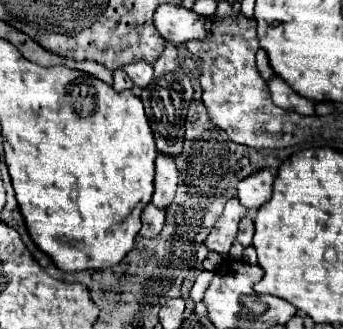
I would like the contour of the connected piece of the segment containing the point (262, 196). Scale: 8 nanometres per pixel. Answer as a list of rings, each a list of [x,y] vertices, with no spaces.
[[[262,168],[238,182],[238,200],[246,208],[260,208],[272,196],[274,174],[270,168]]]

